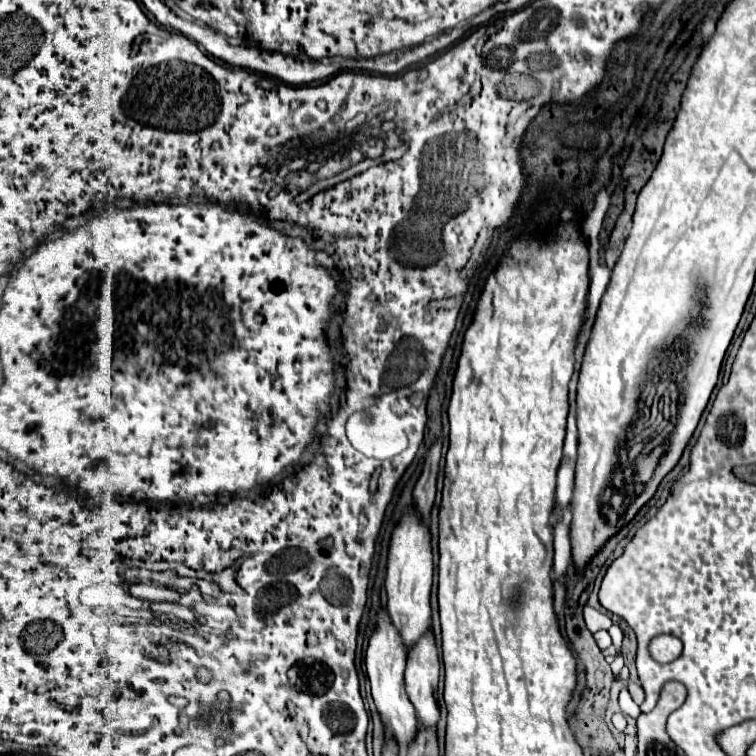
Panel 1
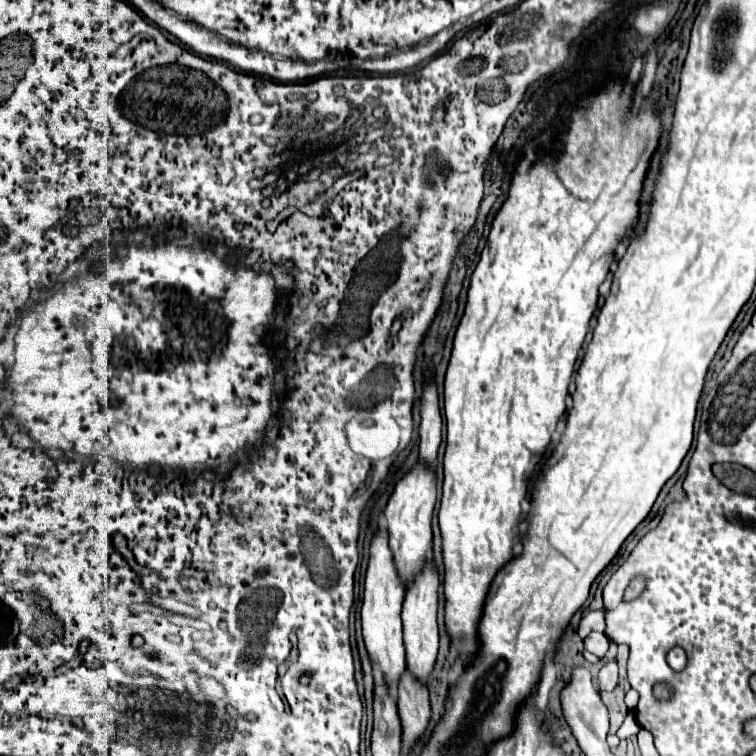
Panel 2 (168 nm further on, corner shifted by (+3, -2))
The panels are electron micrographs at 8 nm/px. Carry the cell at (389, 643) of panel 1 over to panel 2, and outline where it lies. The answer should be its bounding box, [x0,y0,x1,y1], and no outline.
[363,531,405,689]

